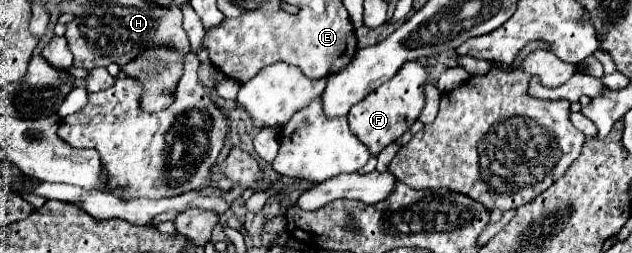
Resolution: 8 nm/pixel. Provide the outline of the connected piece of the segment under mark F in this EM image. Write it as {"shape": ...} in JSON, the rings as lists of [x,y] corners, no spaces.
{"shape":[[[409,61],[403,65],[403,69],[377,87],[373,93],[369,93],[363,101],[355,103],[349,111],[349,127],[353,135],[357,135],[359,141],[371,151],[373,157],[377,157],[389,143],[397,141],[419,117],[419,111],[423,109],[423,85],[427,79],[427,69],[419,61]]]}

